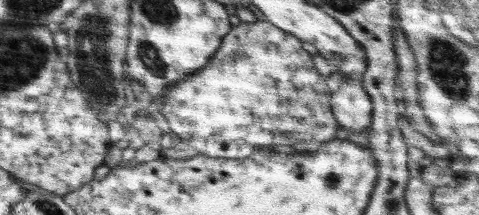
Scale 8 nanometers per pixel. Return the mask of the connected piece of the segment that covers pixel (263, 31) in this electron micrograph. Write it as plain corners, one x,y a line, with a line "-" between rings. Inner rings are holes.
269,21
232,25
205,67
190,72
185,80
165,87
159,96
163,100
161,114
178,138
193,146
199,155
213,158
241,160
253,156
261,148
271,148
275,143
294,146
297,142
305,142
313,149
331,141
340,128
329,106
333,90
329,89
328,80
314,67
314,56
301,44
302,40

